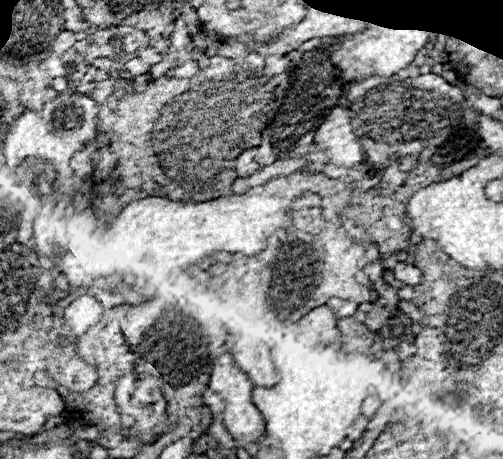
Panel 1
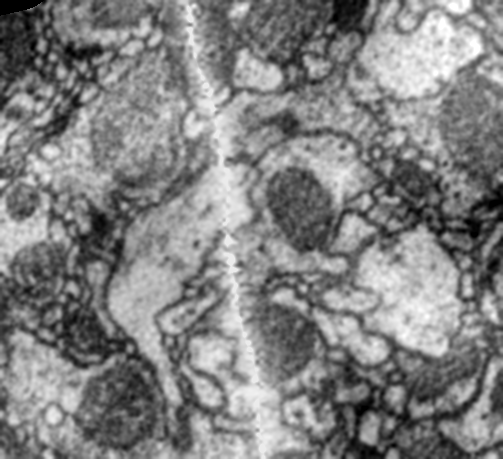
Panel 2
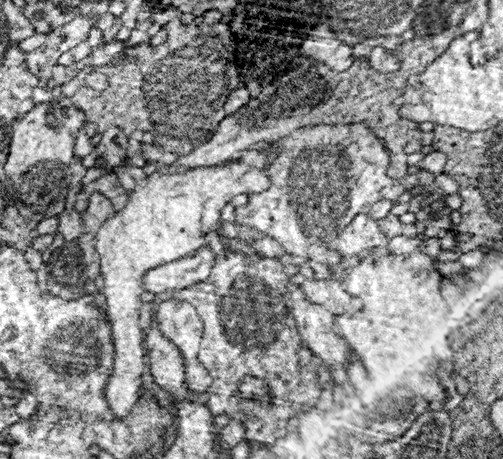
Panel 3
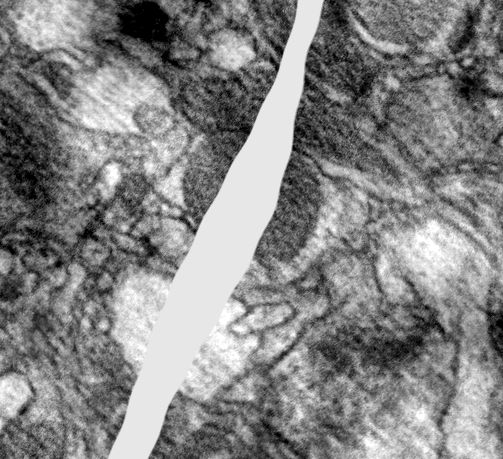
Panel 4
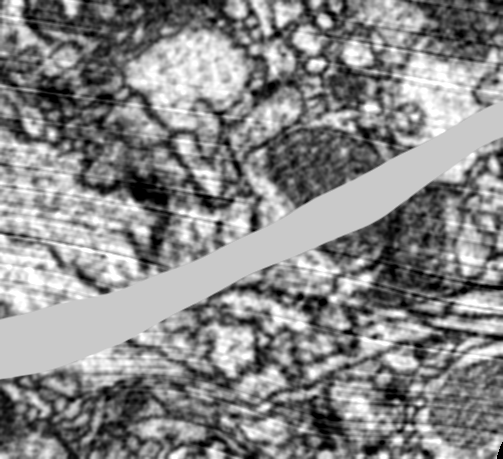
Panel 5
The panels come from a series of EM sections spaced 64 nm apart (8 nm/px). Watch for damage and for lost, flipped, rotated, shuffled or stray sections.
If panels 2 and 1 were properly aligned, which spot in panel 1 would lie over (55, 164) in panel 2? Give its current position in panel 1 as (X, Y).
(117, 106)

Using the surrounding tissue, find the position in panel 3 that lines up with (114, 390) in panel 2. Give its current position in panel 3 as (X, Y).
(77, 328)

